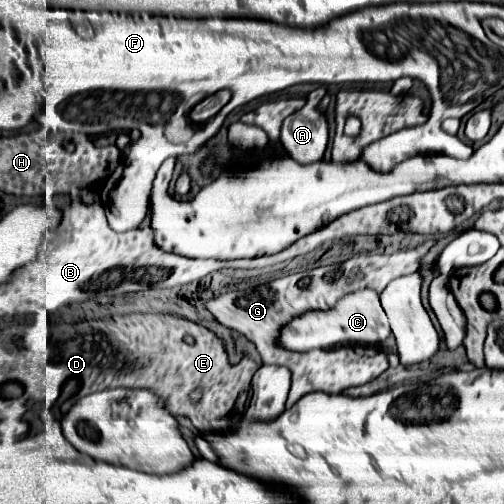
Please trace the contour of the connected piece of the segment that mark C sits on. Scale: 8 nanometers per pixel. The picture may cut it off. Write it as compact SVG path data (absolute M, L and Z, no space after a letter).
M360 289L344 295L332 309L326 311L306 311L294 317L282 329L282 345L290 351L310 351L310 349L330 349L344 343L382 343L390 335L390 325L386 313L380 305L380 293L374 289Z

